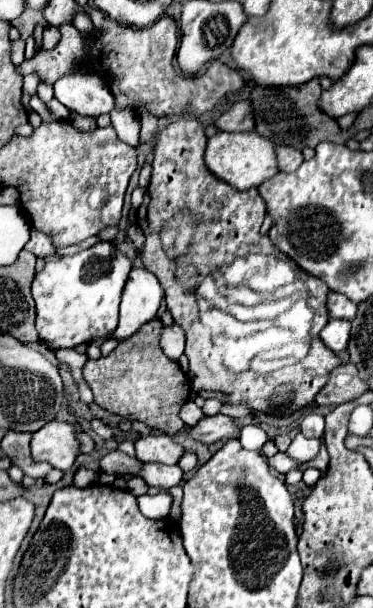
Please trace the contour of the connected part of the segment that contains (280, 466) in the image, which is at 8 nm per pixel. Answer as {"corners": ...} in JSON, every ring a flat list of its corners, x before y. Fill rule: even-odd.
{"corners":[[277,452,275,456,269,458,269,464,271,464,277,472,281,472,281,474,287,474,289,470,297,470,297,468,299,468,299,464,295,462,295,458,291,458,287,452]]}

